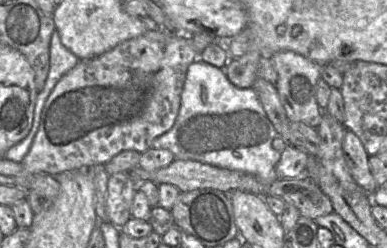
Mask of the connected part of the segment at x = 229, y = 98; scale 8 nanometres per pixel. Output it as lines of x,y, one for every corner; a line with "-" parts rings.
196,59
187,69
173,126
155,138
150,149
168,149
176,159
247,172
271,185
278,179
275,168
286,146
252,87
238,88
228,80
223,68

